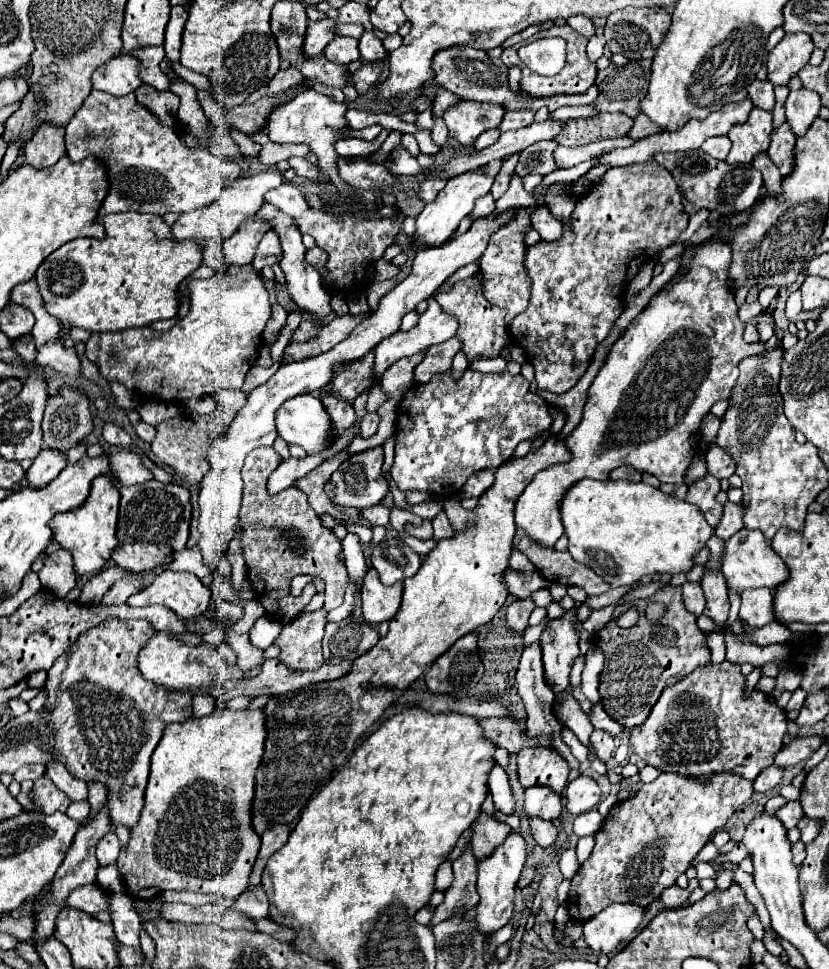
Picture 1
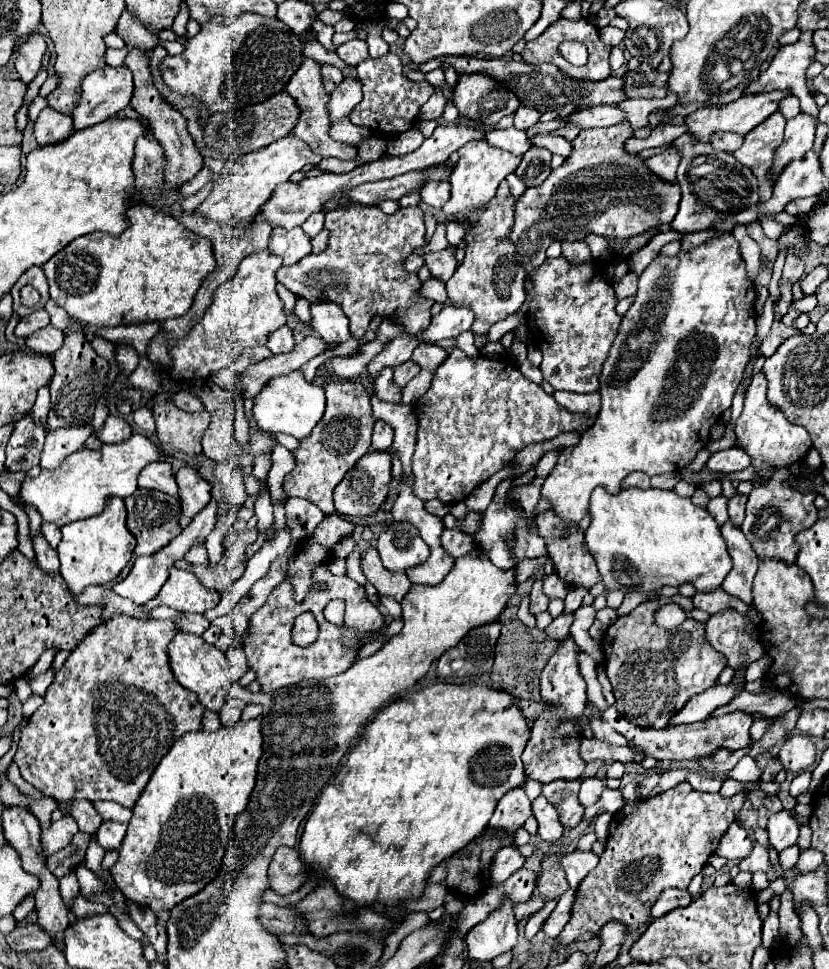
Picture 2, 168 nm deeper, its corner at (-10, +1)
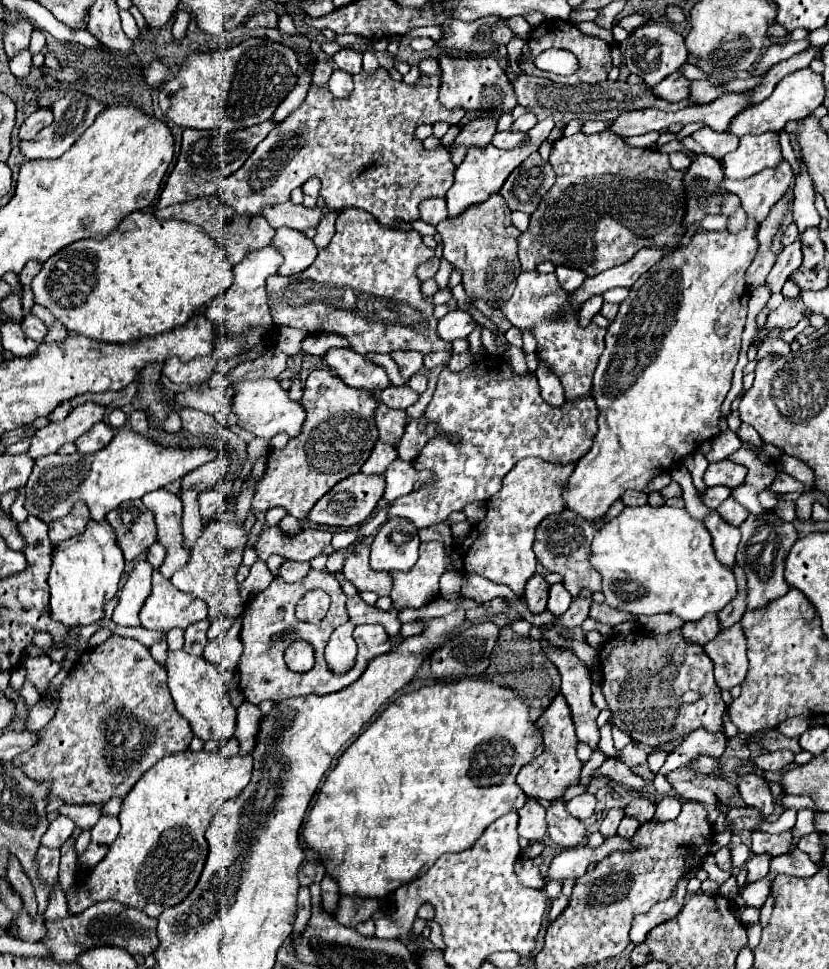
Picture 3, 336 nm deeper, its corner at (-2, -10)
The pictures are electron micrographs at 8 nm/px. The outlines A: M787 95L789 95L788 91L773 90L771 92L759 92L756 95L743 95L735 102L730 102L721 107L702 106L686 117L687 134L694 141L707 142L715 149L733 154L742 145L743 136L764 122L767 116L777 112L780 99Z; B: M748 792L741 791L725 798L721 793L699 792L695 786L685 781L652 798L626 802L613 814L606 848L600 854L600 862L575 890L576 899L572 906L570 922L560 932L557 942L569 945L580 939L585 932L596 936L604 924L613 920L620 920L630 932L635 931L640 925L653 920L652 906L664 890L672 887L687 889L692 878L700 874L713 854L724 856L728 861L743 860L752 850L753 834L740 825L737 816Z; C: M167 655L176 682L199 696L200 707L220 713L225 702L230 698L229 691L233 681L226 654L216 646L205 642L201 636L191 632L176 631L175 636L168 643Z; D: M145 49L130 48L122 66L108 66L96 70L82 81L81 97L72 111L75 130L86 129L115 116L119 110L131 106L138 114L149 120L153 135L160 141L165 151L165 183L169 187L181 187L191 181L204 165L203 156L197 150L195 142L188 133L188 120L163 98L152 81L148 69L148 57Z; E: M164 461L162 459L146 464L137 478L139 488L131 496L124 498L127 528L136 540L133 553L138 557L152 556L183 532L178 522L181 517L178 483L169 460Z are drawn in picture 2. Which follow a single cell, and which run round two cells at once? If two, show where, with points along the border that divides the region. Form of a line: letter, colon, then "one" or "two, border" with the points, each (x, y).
A: two, border (742, 136), (734, 132), (718, 132), (710, 142)
B: two, border (737, 820), (722, 834), (715, 853)
C: one
D: two, border (124, 63), (132, 74), (132, 94), (129, 105)
E: two, border (139, 488), (156, 489), (178, 497)

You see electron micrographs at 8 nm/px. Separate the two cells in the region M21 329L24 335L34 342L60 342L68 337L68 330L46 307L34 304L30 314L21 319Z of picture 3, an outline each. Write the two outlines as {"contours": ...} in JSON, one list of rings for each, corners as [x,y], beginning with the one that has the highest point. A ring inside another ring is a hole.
{"contours":[[[[34,304],[30,310],[30,314],[38,317],[42,320],[48,329],[48,334],[45,337],[47,343],[60,342],[68,337],[68,330],[46,307],[40,306],[40,304]]],[[[31,314],[23,316],[23,319],[21,319],[21,329],[26,337],[33,339],[38,344],[43,343],[48,334],[48,329],[43,321]]]]}

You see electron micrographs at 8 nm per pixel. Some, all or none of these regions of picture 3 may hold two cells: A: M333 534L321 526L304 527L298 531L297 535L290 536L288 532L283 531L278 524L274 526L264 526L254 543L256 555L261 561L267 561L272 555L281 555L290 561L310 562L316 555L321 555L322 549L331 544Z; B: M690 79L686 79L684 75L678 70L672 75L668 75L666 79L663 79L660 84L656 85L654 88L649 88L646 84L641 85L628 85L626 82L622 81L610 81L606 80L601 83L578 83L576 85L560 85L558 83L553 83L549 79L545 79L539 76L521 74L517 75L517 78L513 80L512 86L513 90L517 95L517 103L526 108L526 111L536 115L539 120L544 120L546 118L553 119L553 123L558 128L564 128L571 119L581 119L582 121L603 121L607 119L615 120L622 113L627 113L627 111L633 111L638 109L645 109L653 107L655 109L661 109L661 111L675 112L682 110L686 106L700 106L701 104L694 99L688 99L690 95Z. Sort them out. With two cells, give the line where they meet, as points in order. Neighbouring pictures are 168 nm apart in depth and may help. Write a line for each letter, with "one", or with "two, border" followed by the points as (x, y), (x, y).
A: one
B: two, border (651, 88), (654, 94), (668, 101), (679, 101), (687, 98)

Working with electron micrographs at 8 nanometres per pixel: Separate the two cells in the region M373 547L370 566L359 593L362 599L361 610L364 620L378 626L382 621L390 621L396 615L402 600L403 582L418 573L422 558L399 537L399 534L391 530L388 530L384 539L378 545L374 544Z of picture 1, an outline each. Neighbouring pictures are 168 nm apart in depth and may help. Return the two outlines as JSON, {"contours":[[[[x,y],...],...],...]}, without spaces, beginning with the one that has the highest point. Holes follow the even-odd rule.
{"contours":[[[[388,530],[384,539],[373,547],[370,565],[378,572],[383,585],[394,585],[414,577],[422,565],[420,555],[394,531]]],[[[369,566],[360,588],[364,620],[378,626],[382,621],[390,621],[400,608],[403,595],[403,582],[383,585],[378,572]]]]}

